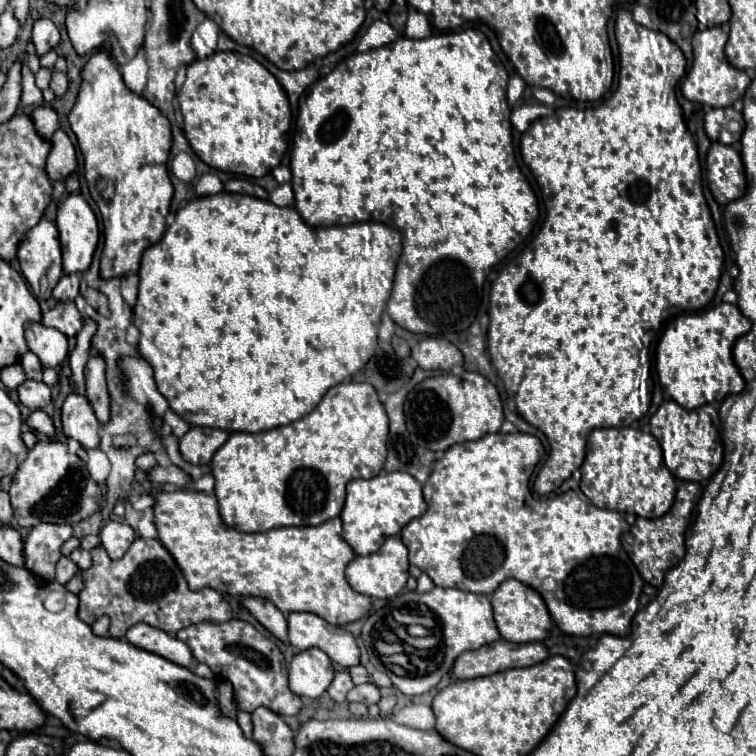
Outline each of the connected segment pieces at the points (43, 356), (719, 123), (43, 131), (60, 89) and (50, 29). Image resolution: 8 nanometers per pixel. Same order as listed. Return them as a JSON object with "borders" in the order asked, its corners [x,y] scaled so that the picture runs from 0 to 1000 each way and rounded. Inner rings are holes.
{"borders":[[[[40,427],[34,433],[34,451],[42,467],[50,470],[56,485],[77,485],[90,472],[90,446],[77,435]]],[[[968,142],[939,144],[931,155],[931,171],[939,187],[958,192],[976,192],[984,173],[984,155]]],[[[66,139],[45,142],[45,147],[42,147],[42,160],[45,160],[48,173],[50,173],[58,184],[69,184],[69,179],[79,171],[77,149],[74,149]]],[[[71,94],[71,102],[69,102],[69,110],[66,110],[66,118],[74,123],[74,128],[85,128],[87,120],[90,120],[90,104],[85,97],[77,97]]],[[[50,25],[45,30],[45,44],[42,44],[42,57],[48,60],[48,70],[58,73],[63,65],[71,65],[79,54],[77,36],[66,25]]]]}

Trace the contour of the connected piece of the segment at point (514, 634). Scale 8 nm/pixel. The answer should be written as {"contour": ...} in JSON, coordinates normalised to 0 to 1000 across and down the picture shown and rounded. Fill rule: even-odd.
{"contour":[[[669,766],[651,784],[648,795],[651,795],[651,803],[653,803],[653,819],[656,819],[659,835],[669,848],[704,851],[704,848],[720,848],[725,843],[730,819],[728,819],[728,811],[725,811],[725,803],[722,803],[717,787],[709,779],[693,774],[683,766]]]}

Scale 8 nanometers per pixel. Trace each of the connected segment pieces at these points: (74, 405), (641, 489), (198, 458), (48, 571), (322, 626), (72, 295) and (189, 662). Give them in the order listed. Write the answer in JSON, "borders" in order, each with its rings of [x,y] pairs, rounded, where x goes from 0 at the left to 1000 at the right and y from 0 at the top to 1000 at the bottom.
{"borders":[[[[95,517],[82,536],[82,567],[87,578],[98,578],[108,591],[122,594],[132,589],[130,567],[132,557],[127,554],[122,536],[111,520]]],[[[786,567],[778,578],[775,607],[767,618],[770,652],[788,668],[817,679],[836,679],[852,687],[876,684],[892,663],[894,634],[878,618],[873,586],[847,567]]],[[[254,565],[238,581],[238,599],[243,610],[254,615],[275,615],[283,599],[299,586],[302,570],[280,567],[280,565]]],[[[50,692],[32,713],[32,750],[58,766],[71,766],[74,745],[82,737],[79,724],[93,710],[93,694]]],[[[389,808],[381,813],[381,848],[392,861],[421,856],[452,882],[476,877],[476,861],[466,837],[437,827],[415,811]]],[[[85,364],[79,374],[69,382],[69,396],[77,401],[98,398],[103,390],[103,364]]],[[[183,824],[183,827],[172,829],[167,837],[167,845],[177,856],[206,864],[206,866],[212,866],[212,869],[217,869],[233,880],[241,880],[246,885],[251,885],[257,880],[257,866],[243,848],[238,848],[238,845],[222,840],[220,835],[201,829],[201,827]]]]}

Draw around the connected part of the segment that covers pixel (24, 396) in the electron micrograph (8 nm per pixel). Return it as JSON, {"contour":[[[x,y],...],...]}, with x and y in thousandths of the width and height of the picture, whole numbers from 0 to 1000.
{"contour":[[[34,501],[21,517],[24,517],[26,533],[42,544],[56,541],[58,536],[66,533],[66,512],[56,504],[37,504]]]}

